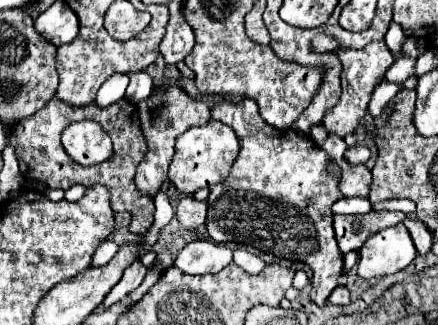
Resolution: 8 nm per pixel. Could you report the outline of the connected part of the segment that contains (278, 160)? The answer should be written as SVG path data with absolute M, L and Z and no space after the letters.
M250 98L234 104L234 102L220 102L210 108L210 118L228 124L240 142L238 160L232 166L230 176L216 184L208 196L208 216L206 216L206 230L214 242L240 242L258 248L260 252L274 254L278 258L294 258L304 260L314 272L312 276L312 300L316 304L324 304L332 290L340 284L344 258L334 238L332 228L332 204L342 196L338 190L340 168L330 160L330 156L314 144L310 136L304 136L294 130L278 130L270 124L264 124L262 116L258 114L258 104Z

